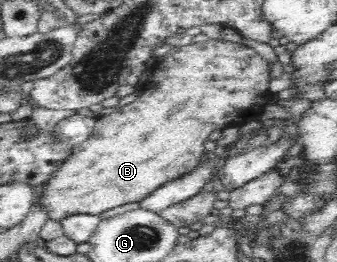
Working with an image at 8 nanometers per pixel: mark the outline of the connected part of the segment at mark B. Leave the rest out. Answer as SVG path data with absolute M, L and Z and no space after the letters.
M201 38L195 42L173 48L150 68L152 81L144 85L142 94L133 102L96 119L94 133L66 156L65 164L52 174L41 189L35 188L36 200L48 210L51 220L61 221L71 214L99 215L110 209L139 203L157 188L177 178L187 176L198 166L204 154L203 146L215 130L229 126L244 126L255 119L265 103L273 97L270 90L271 62L265 60L252 47L235 42Z

